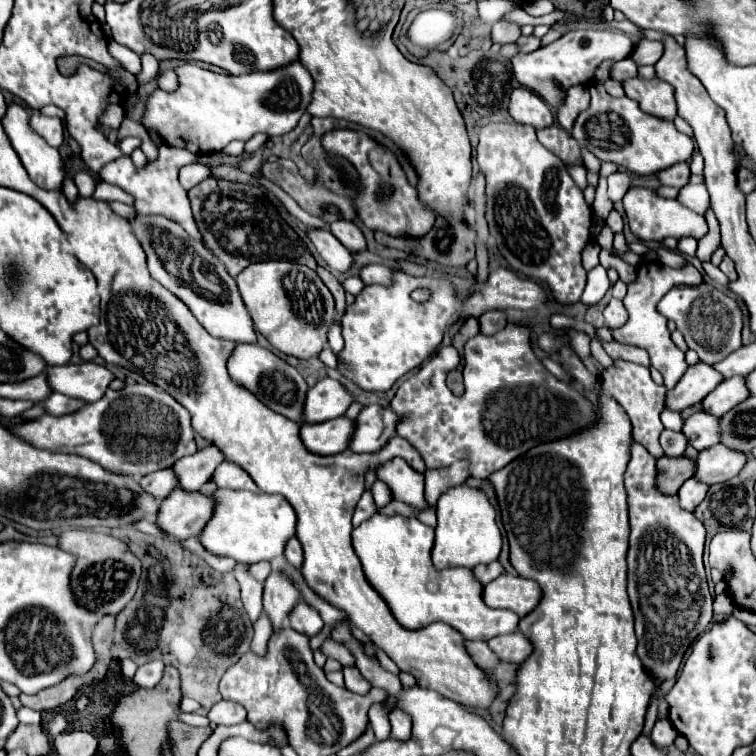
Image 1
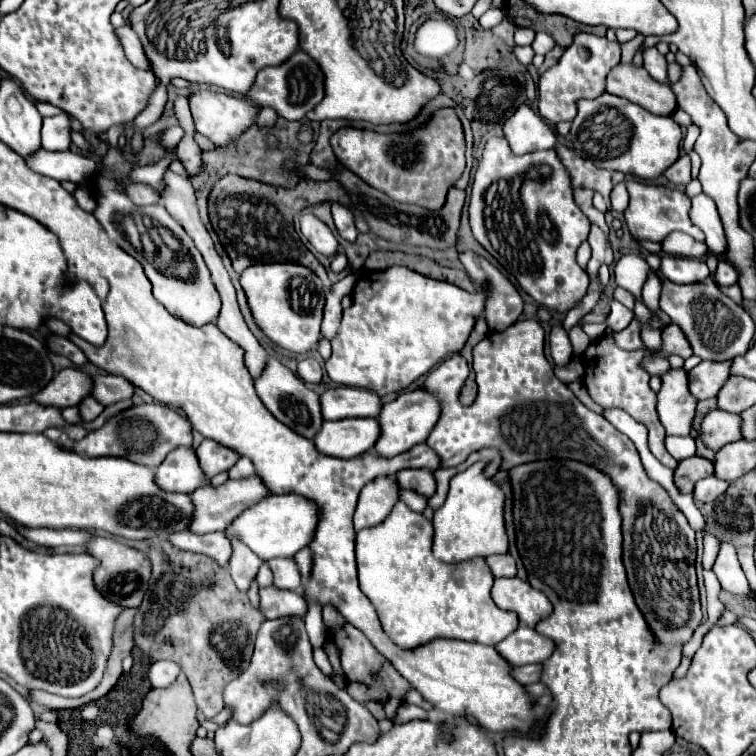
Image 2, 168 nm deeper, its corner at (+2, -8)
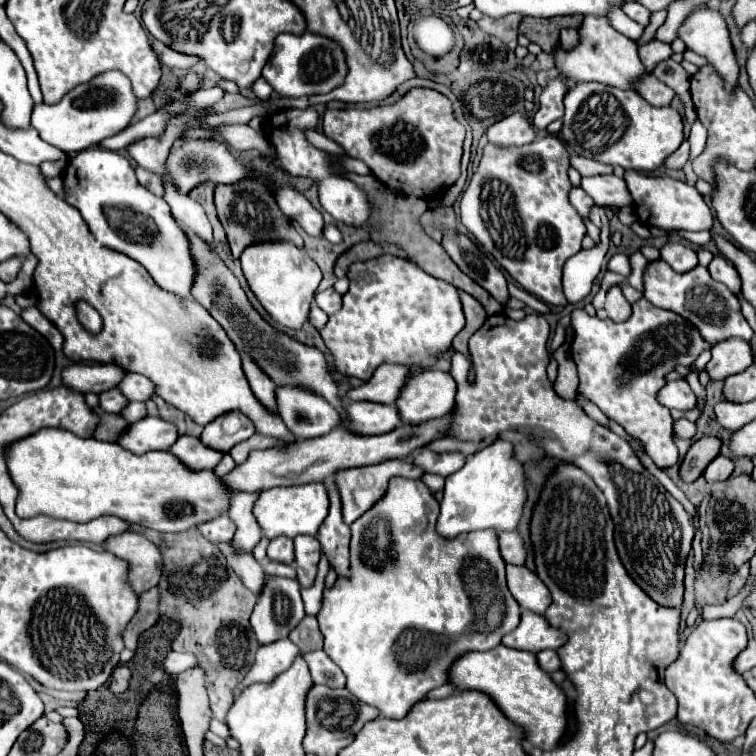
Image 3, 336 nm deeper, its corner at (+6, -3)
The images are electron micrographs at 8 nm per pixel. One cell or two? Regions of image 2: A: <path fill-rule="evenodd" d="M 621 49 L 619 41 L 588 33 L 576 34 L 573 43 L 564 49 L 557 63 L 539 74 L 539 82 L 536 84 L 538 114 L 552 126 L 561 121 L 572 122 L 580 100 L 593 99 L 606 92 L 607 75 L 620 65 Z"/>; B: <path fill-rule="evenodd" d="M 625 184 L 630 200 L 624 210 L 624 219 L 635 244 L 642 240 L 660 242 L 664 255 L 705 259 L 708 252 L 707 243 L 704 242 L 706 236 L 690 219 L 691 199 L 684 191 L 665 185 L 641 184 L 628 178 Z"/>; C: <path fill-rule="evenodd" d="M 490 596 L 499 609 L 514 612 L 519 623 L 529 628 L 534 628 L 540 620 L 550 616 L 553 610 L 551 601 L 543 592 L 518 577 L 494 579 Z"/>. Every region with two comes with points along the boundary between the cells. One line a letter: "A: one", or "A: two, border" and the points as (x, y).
A: one
B: two, border (703, 241), (676, 230), (671, 231), (660, 242)
C: one

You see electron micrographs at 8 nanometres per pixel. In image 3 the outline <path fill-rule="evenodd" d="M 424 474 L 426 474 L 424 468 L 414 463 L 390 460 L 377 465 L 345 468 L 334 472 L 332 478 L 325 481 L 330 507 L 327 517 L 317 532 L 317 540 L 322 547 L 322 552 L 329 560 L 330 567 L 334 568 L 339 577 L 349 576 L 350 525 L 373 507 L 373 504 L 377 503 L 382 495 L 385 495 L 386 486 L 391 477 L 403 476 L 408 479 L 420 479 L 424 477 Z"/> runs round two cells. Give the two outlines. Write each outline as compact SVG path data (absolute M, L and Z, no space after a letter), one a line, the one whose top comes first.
M390 460L377 465L368 465L354 468L345 468L334 472L330 481L334 484L334 488L338 491L340 498L341 511L343 521L347 526L352 525L360 515L367 512L368 509L385 495L386 486L391 477L403 476L408 479L420 479L424 477L426 472L424 468L414 464L407 463L403 460Z
M330 480L325 481L325 484L330 507L327 517L317 532L317 540L329 560L330 567L334 568L339 577L346 577L349 576L350 564L350 526L343 521L340 498L334 484Z

